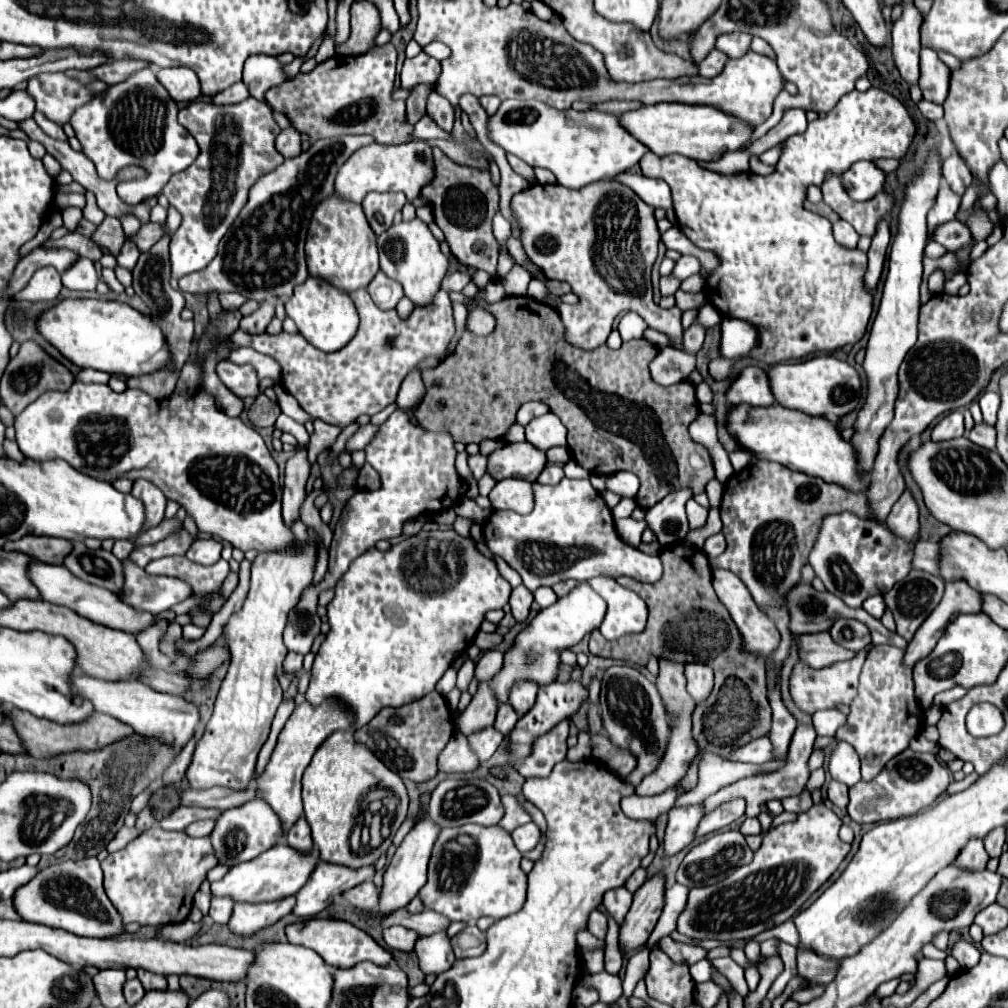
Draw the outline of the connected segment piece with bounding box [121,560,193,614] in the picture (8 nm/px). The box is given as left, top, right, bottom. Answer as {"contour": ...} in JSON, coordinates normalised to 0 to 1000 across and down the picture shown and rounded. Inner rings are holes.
{"contour":[[[122,558],[124,563],[124,587],[120,593],[132,603],[140,603],[144,607],[160,609],[170,601],[182,597],[184,593],[191,591],[191,583],[172,571],[150,571],[142,563]]]}

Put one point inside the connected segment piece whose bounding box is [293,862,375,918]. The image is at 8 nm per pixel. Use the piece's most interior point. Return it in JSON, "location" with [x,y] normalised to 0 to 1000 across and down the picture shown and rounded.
{"location":[324,874]}

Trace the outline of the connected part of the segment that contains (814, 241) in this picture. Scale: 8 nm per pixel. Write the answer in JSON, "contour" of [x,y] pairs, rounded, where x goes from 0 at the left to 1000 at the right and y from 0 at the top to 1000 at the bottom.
{"contour":[[[862,87],[860,91],[842,91],[840,95],[836,95],[830,105],[818,115],[818,117],[811,117],[807,121],[803,121],[801,129],[797,133],[789,133],[785,137],[781,137],[777,141],[777,149],[775,149],[775,155],[771,161],[771,169],[765,173],[765,175],[751,175],[747,171],[737,171],[737,173],[729,173],[729,175],[715,175],[715,173],[709,173],[701,167],[697,167],[691,159],[686,159],[686,157],[680,157],[676,153],[666,153],[666,155],[652,155],[648,151],[642,151],[634,165],[636,165],[636,171],[638,175],[642,177],[656,177],[664,183],[666,187],[666,194],[668,194],[668,206],[670,206],[670,212],[672,212],[672,222],[674,226],[678,228],[678,232],[695,248],[703,248],[707,250],[711,256],[713,256],[713,264],[699,276],[699,294],[701,298],[721,315],[733,315],[741,321],[745,321],[753,335],[751,335],[751,343],[743,349],[743,355],[749,357],[749,359],[757,359],[761,363],[767,363],[767,361],[773,361],[773,359],[781,359],[781,357],[793,357],[797,353],[803,353],[807,349],[826,349],[830,345],[836,345],[840,341],[848,341],[854,337],[854,333],[858,331],[860,327],[860,319],[862,319],[862,313],[864,313],[864,308],[866,308],[866,290],[858,286],[858,270],[860,270],[860,252],[854,250],[852,246],[834,246],[834,242],[828,240],[826,232],[824,232],[824,222],[820,216],[813,214],[813,212],[807,212],[803,208],[797,206],[797,200],[801,198],[801,185],[803,183],[816,183],[818,179],[818,173],[824,171],[828,175],[834,175],[836,171],[840,171],[848,161],[852,159],[868,159],[868,157],[894,157],[904,139],[906,139],[906,133],[908,133],[908,123],[902,115],[902,111],[898,109],[898,105],[886,97],[884,93],[872,89],[872,87]]]}

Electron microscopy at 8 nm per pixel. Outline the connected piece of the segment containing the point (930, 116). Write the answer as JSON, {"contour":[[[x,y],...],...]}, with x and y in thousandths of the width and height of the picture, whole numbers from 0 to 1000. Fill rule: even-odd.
{"contour":[[[914,97],[910,101],[910,107],[914,109],[914,113],[922,120],[929,120],[936,116],[936,105],[932,105],[928,101],[922,101],[918,97]]]}

